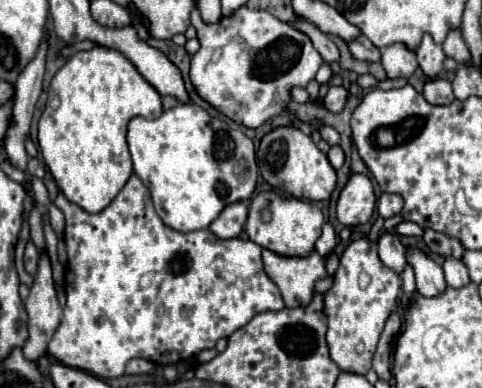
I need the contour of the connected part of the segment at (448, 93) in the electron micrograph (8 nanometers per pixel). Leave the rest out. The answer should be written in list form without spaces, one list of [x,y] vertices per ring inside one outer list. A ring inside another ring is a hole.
[[[429,79],[425,83],[425,89],[423,89],[423,95],[429,103],[433,105],[449,105],[455,101],[455,95],[453,95],[453,89],[451,89],[451,83],[445,81],[445,79]]]

